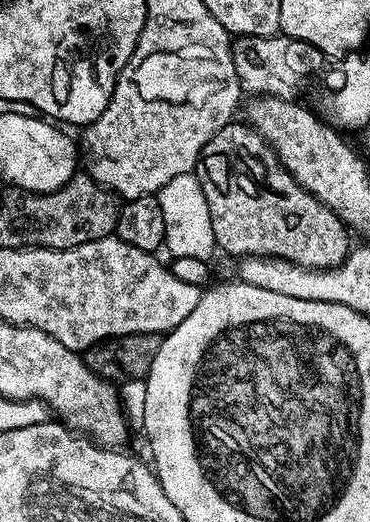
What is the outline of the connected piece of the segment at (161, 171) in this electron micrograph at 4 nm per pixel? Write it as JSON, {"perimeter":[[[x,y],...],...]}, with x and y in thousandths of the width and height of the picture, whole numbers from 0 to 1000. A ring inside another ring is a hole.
{"perimeter":[[[351,115],[319,138],[319,149],[308,157],[308,170],[297,182],[292,203],[246,238],[230,239],[216,268],[216,314],[246,347],[268,362],[289,370],[330,375],[332,385],[359,383],[386,372],[424,372],[435,360],[478,337],[505,335],[508,326],[522,324],[535,310],[535,297],[546,282],[535,278],[535,245],[514,245],[514,238],[470,238],[470,215],[449,207],[449,184],[438,192],[384,192],[384,115]]]}

